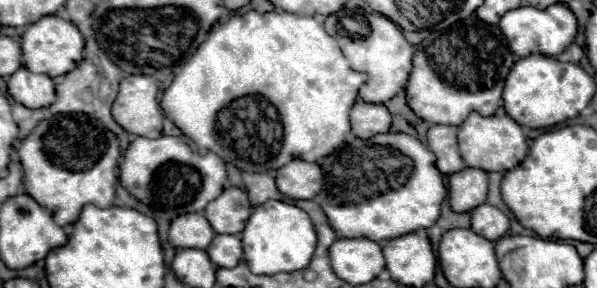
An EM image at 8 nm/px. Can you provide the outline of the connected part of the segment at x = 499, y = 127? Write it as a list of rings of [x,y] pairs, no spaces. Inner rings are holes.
[[[503,107],[490,117],[472,113],[458,129],[458,147],[466,167],[478,167],[484,171],[510,171],[520,165],[528,153],[528,141],[522,127],[512,121]]]

